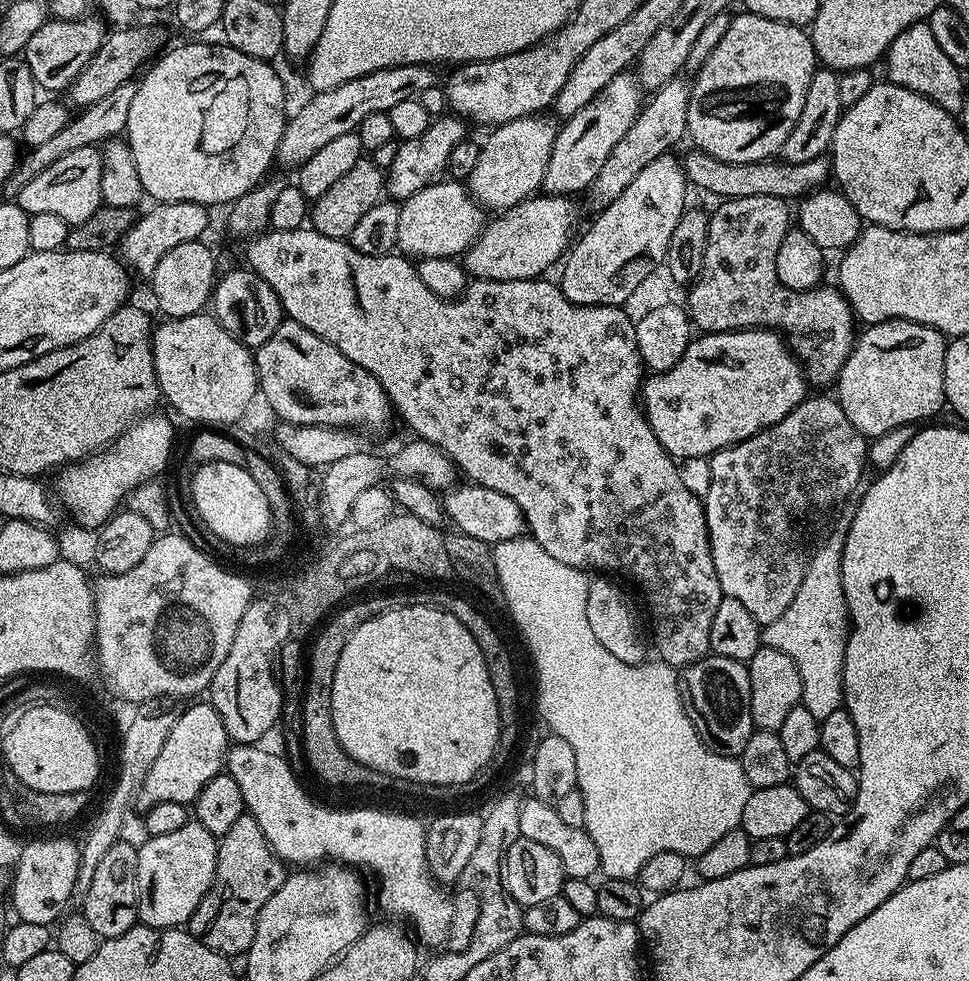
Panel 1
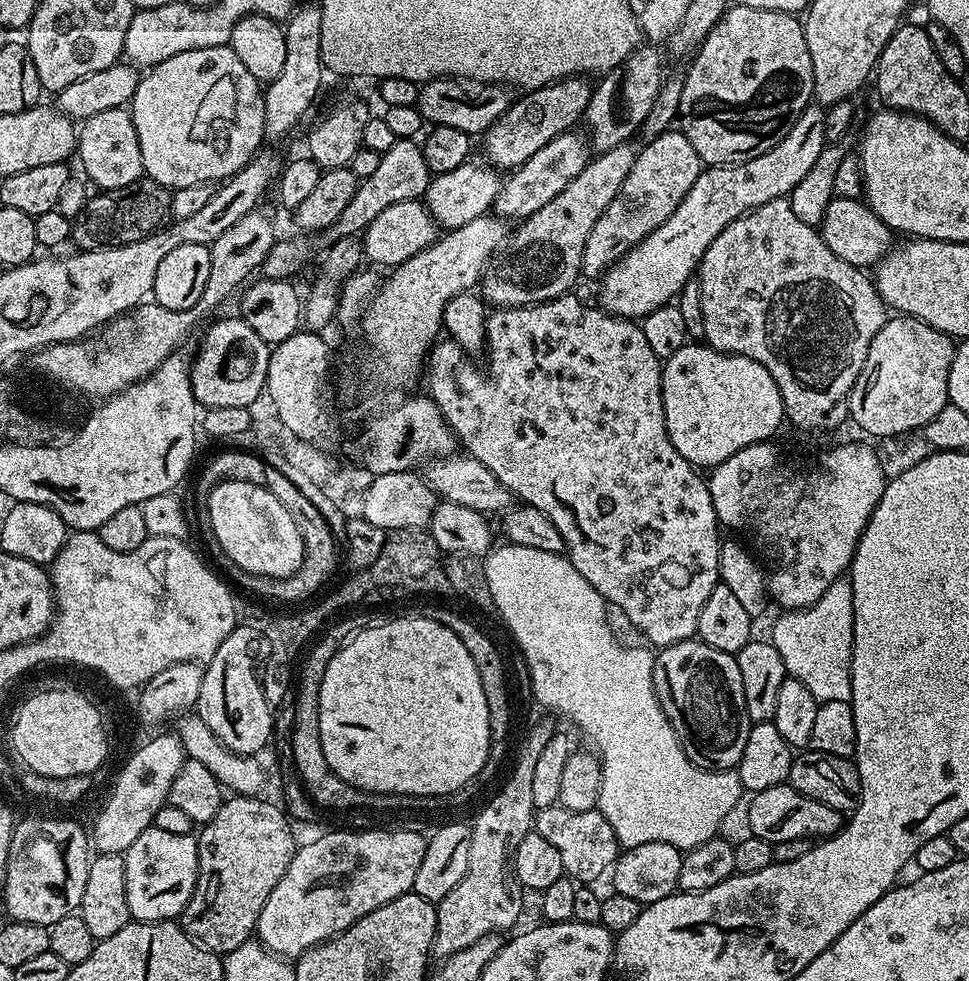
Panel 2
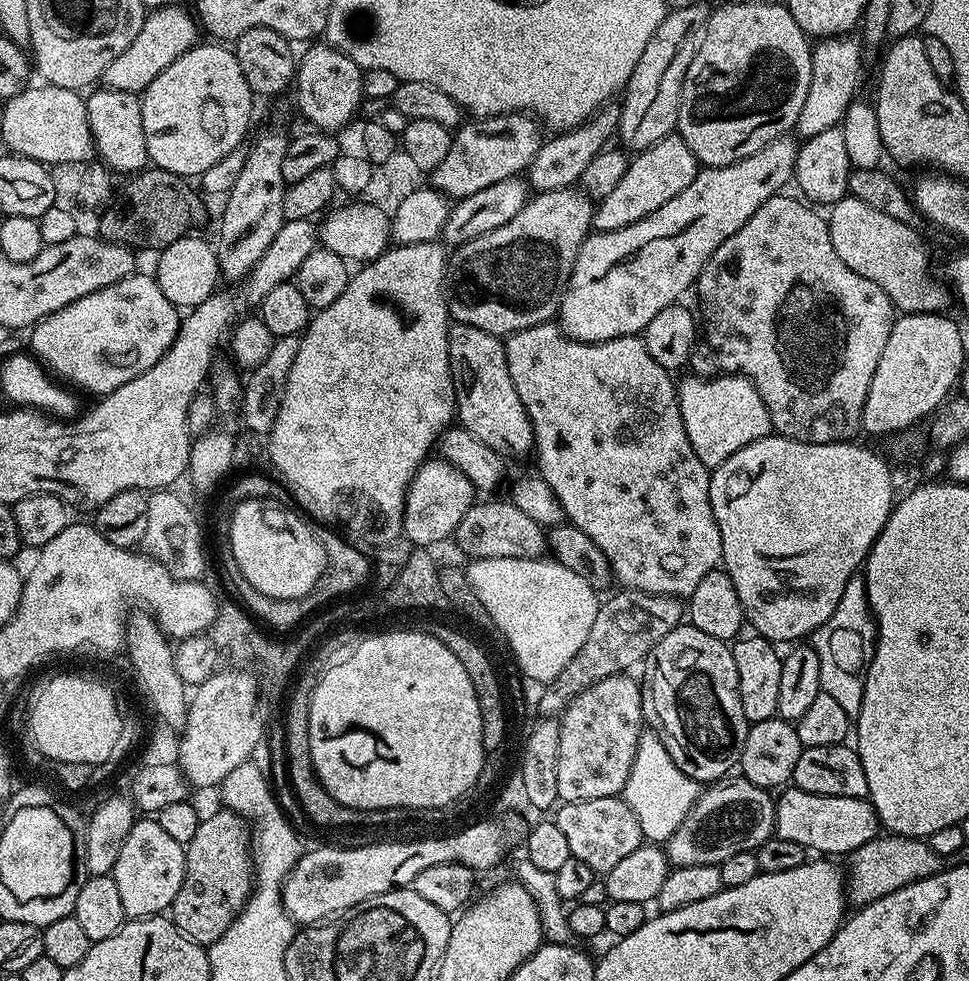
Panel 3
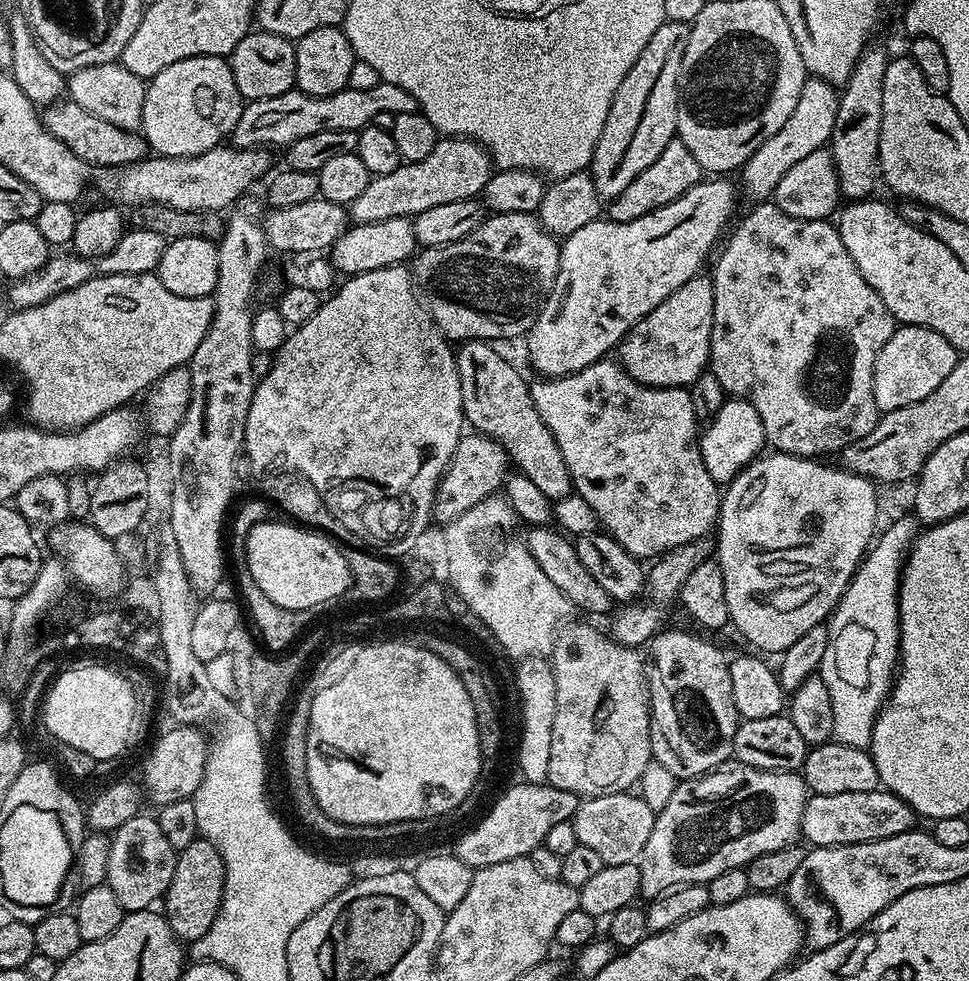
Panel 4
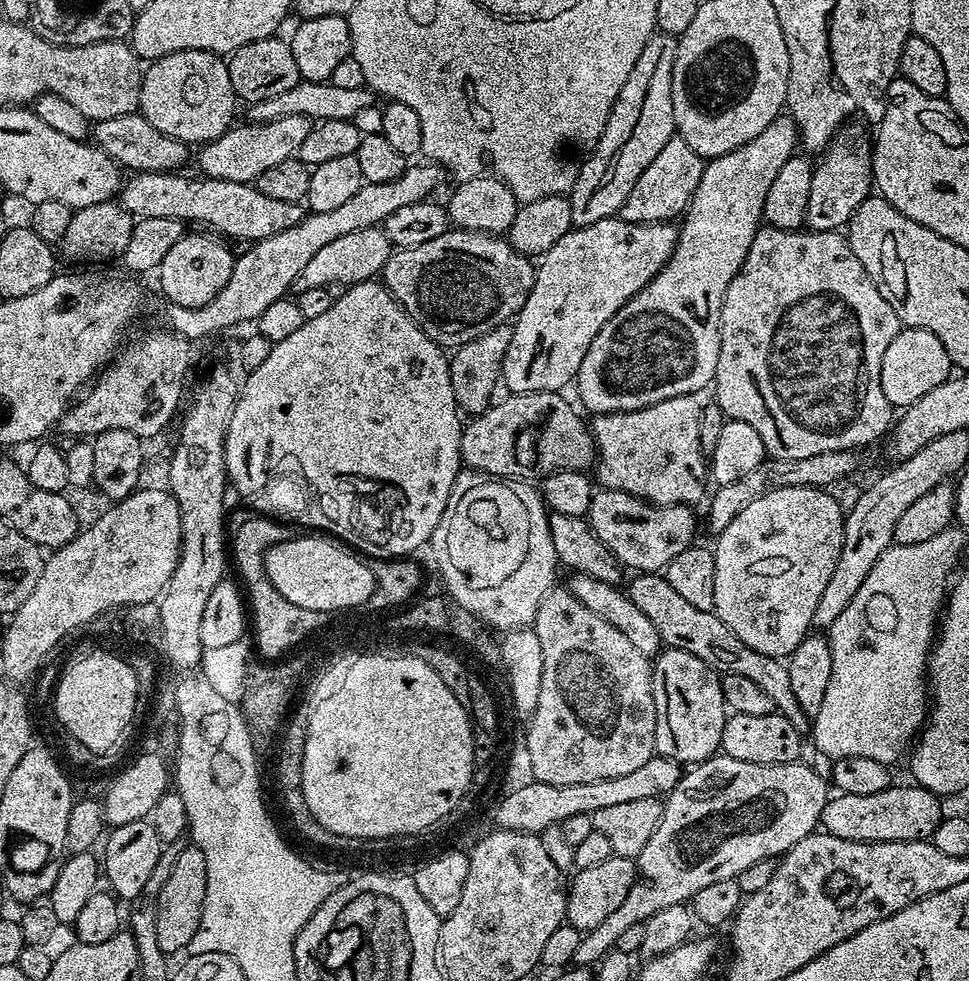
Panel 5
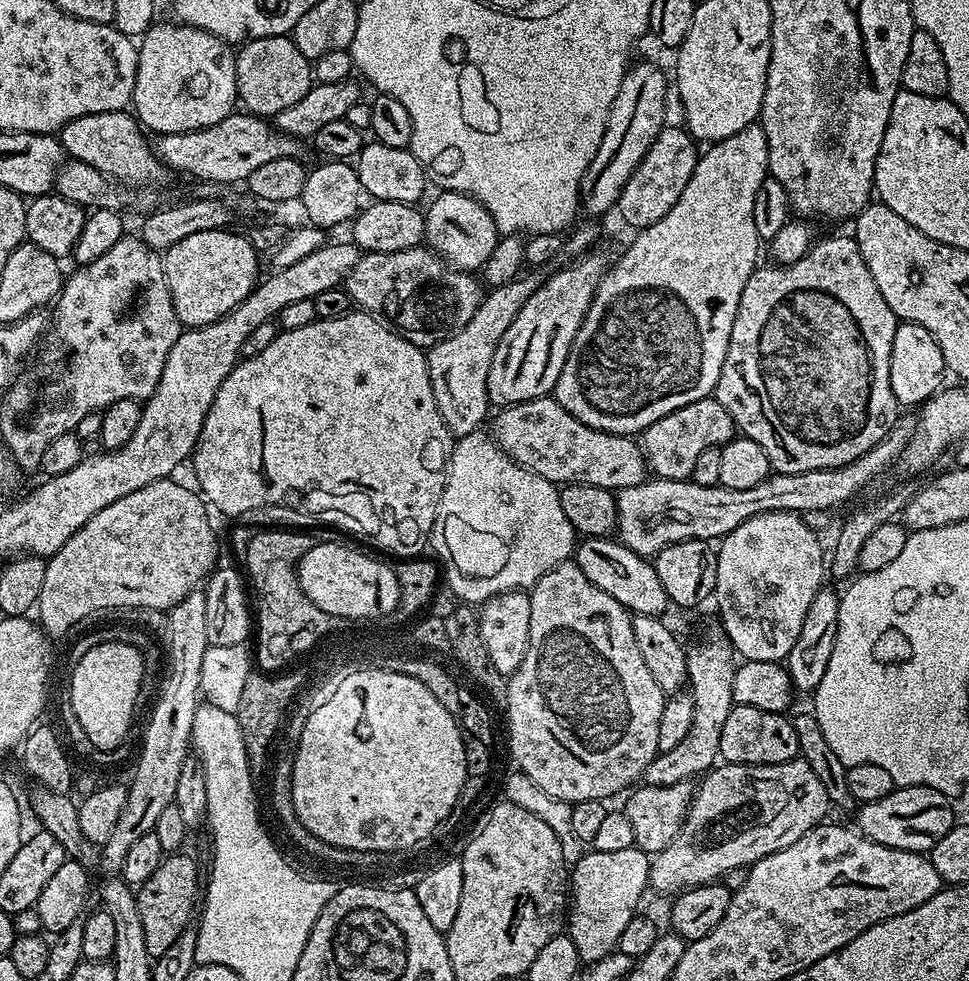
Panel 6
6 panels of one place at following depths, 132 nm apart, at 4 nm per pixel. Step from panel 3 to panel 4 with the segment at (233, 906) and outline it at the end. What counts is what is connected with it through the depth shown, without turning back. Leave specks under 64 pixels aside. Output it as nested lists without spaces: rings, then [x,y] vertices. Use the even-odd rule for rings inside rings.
[[[197,838],[176,857],[174,878],[170,878],[168,891],[162,897],[162,915],[168,920],[170,930],[181,942],[202,938],[214,922],[224,893],[224,863],[208,840]]]

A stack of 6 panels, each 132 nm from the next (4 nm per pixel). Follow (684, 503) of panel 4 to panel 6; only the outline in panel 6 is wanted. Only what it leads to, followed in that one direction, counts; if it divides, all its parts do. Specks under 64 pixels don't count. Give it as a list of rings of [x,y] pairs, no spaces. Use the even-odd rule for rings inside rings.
[[[705,398],[682,406],[666,418],[658,418],[642,433],[645,461],[653,473],[662,480],[687,480],[695,470],[695,463],[707,448],[720,448],[733,439],[734,425],[730,414],[715,398]]]

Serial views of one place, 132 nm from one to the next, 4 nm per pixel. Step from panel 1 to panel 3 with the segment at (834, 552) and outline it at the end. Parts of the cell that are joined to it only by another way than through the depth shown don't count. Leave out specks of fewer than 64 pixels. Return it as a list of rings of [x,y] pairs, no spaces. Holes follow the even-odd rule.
[[[857,574],[846,582],[846,590],[842,590],[842,598],[830,614],[823,626],[812,633],[811,647],[816,649],[820,659],[820,687],[842,710],[846,710],[849,718],[856,717],[862,706],[862,690],[864,676],[868,672],[868,663],[876,653],[876,622],[872,618],[872,610],[868,606],[868,595],[864,589],[864,577]]]

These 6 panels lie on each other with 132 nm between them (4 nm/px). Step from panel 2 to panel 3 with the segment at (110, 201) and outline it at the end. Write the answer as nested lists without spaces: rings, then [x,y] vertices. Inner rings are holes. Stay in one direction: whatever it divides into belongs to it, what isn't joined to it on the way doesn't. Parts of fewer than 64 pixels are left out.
[[[150,166],[129,180],[124,190],[119,191],[99,215],[96,230],[101,239],[138,250],[148,247],[153,252],[160,252],[205,222],[207,201],[197,189],[192,190],[183,177]]]

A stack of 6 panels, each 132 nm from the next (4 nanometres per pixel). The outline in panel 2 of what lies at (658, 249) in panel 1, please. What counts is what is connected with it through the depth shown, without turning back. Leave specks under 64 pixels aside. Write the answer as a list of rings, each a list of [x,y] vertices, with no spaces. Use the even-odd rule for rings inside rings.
[[[679,130],[666,131],[659,134],[658,138],[654,138],[649,144],[643,145],[637,151],[634,166],[630,166],[630,174],[626,174],[626,182],[622,182],[622,190],[614,194],[614,202],[610,202],[610,206],[602,210],[602,218],[594,222],[594,230],[590,230],[590,238],[586,238],[582,265],[583,275],[585,277],[587,275],[596,276],[595,278],[603,277],[604,273],[619,262],[631,248],[638,246],[651,232],[658,230],[658,226],[662,226],[662,222],[666,222],[666,218],[670,218],[670,214],[678,210],[678,202],[682,202],[682,198],[690,194],[690,186],[694,186],[701,170],[702,161],[698,150],[690,146],[690,138],[686,138]]]

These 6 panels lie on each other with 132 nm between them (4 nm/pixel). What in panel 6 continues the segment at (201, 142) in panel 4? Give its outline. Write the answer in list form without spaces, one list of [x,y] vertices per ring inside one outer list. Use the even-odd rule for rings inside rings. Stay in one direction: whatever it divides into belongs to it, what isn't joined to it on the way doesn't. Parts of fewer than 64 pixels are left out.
[[[153,23],[138,44],[138,74],[131,103],[137,121],[149,133],[197,132],[233,115],[232,107],[238,104],[233,49],[191,24],[160,23]]]

